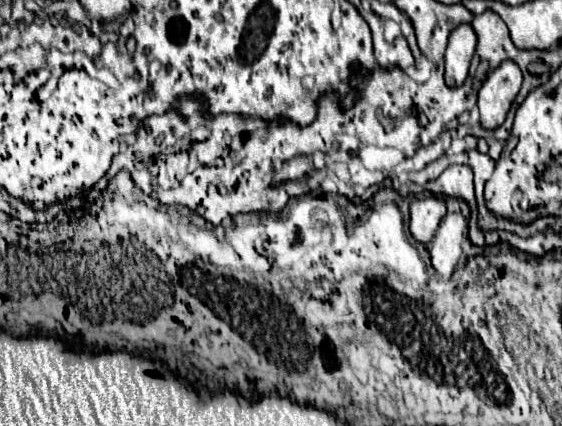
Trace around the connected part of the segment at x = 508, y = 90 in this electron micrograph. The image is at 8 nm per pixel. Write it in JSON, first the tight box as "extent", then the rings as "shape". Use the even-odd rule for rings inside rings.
{"extent":[477,60,523,130],"shape":[[[505,60],[497,70],[489,72],[477,100],[483,128],[495,130],[505,122],[507,112],[521,90],[521,82],[523,74],[513,60]]]}

